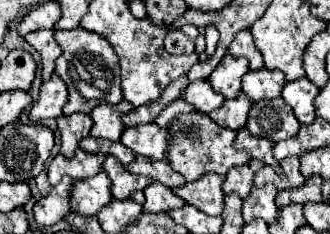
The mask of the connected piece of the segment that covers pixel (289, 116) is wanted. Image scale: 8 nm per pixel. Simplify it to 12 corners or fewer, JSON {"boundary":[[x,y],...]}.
{"boundary":[[280,97],[254,103],[246,129],[272,143],[294,137],[300,123]]}

